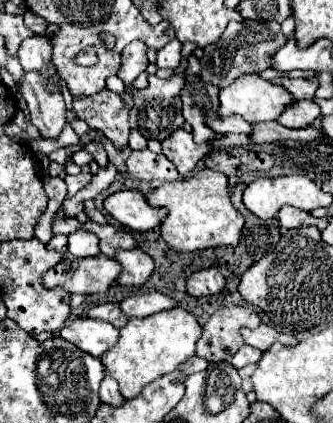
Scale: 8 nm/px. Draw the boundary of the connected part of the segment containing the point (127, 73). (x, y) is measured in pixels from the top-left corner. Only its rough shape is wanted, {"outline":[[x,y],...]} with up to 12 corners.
{"outline":[[143,41],[123,49],[123,63],[117,77],[125,85],[149,65]]}

